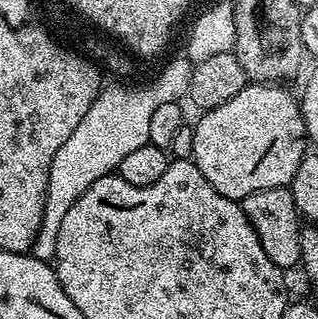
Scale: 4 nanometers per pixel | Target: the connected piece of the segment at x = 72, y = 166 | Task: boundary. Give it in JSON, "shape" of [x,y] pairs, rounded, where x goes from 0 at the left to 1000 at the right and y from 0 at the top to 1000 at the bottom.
{"shape":[[[566,179],[550,185],[500,238],[491,241],[478,260],[450,260],[440,273],[387,273],[399,266],[368,266],[381,273],[336,273],[327,270],[311,288],[311,301],[292,317],[292,329],[280,329],[280,354],[267,354],[267,367],[255,367],[255,382],[242,392],[242,404],[230,404],[230,417],[217,417],[214,436],[204,442],[204,455],[192,455],[192,467],[179,467],[179,480],[167,492],[167,517],[154,530],[154,580],[148,583],[148,614],[142,618],[142,668],[135,671],[135,690],[123,708],[123,727],[110,746],[110,768],[104,777],[104,796],[123,812],[142,812],[151,818],[170,815],[173,784],[179,781],[179,730],[192,718],[192,693],[204,693],[204,668],[217,668],[217,655],[230,655],[230,643],[242,630],[242,618],[255,618],[255,605],[267,605],[267,592],[280,592],[280,580],[292,580],[292,567],[318,567],[318,555],[371,539],[381,505],[393,505],[393,492],[403,480],[421,480],[425,470],[443,467],[443,455],[469,448],[469,376],[481,370],[481,351],[491,348],[506,329],[522,323],[547,323],[572,313],[588,298],[588,270],[601,251],[604,194],[585,179]]]}

